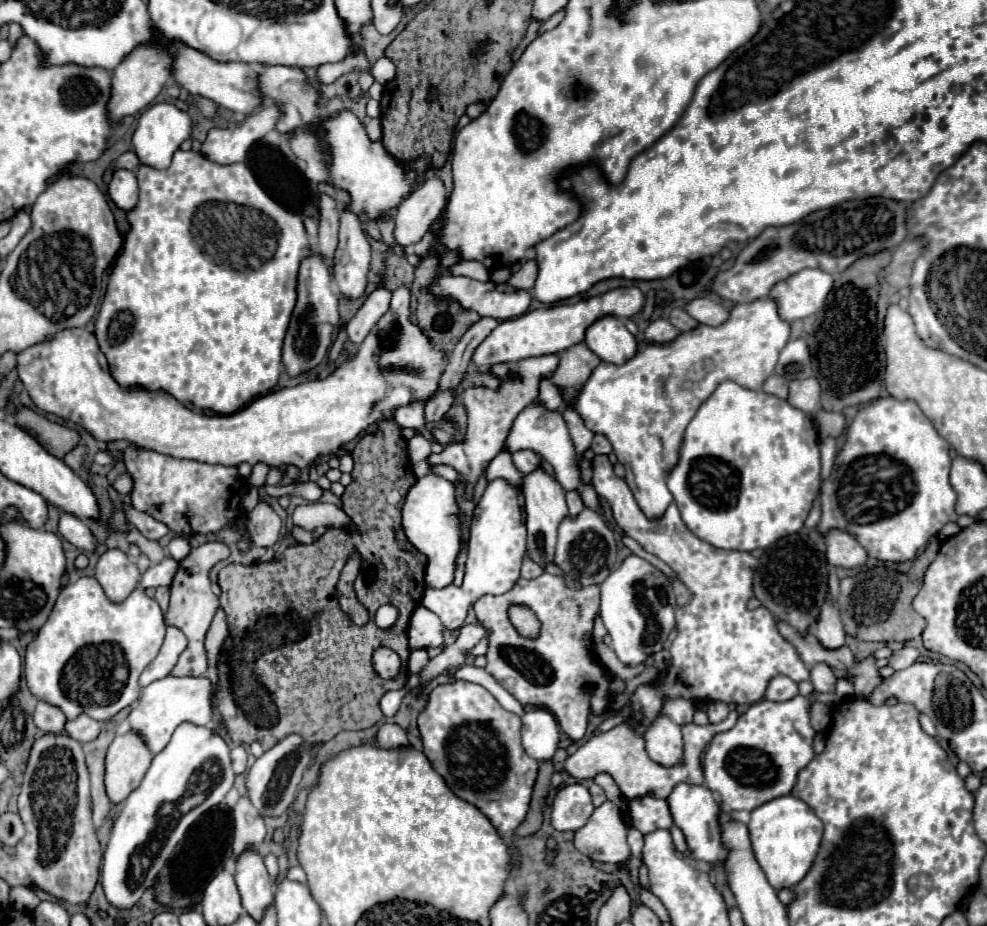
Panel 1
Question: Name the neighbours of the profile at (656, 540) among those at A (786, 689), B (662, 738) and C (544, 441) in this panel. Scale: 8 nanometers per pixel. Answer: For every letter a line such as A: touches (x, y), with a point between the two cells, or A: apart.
A: touches (773, 678)
B: touches (650, 724)
C: touches (595, 490)

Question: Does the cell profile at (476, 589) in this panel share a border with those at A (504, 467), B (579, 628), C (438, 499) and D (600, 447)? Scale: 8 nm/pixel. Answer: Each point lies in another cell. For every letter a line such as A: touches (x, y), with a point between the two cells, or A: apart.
A: touches (506, 479)
B: touches (495, 595)
C: touches (439, 587)
D: apart

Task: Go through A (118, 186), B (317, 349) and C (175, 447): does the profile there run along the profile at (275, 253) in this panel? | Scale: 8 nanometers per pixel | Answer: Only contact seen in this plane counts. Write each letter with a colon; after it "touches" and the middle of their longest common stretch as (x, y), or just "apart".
A: touches (137, 192)
B: touches (291, 313)
C: touches (133, 385)

